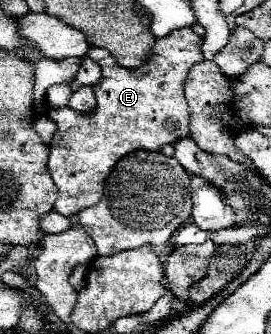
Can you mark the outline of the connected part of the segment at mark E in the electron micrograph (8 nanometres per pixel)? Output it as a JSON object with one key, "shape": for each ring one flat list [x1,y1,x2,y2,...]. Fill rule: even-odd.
{"shape":[[190,27,176,29,168,37,156,39,152,47,152,59,138,69,120,67,106,49,92,47,88,51,90,59,102,67,102,79,94,85,98,101,94,115,86,117,68,107,60,107,50,109,48,115,40,115,34,121,34,129,42,141,46,145,52,141,48,171,58,187,54,209,60,215,72,217,78,211,98,203,108,173,124,155,138,149,160,151,162,145,172,145,188,137,190,107,184,99,184,79,190,67,202,61,200,45,202,37,198,37]]}

